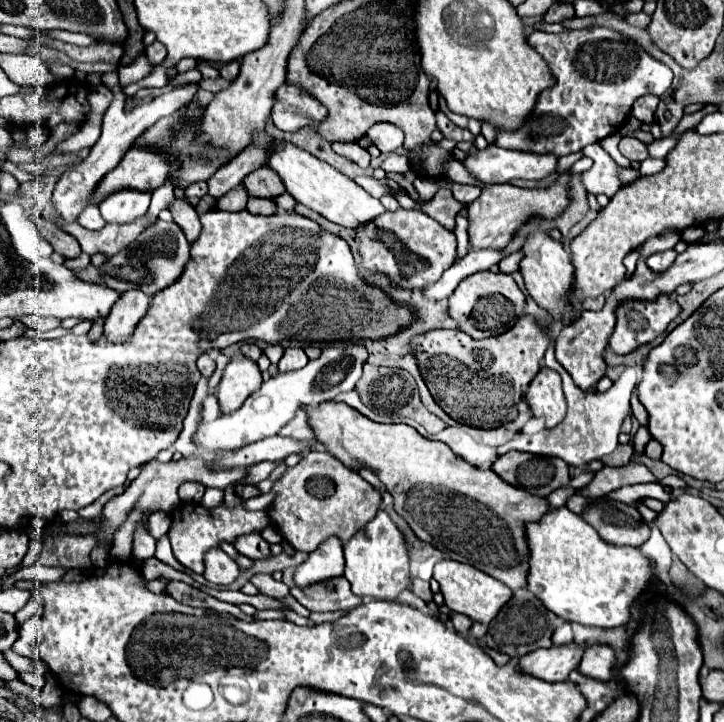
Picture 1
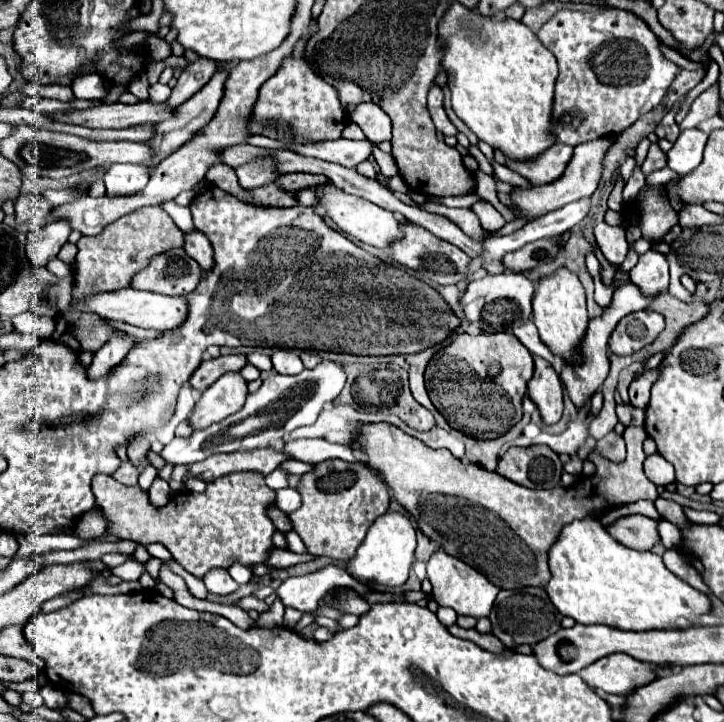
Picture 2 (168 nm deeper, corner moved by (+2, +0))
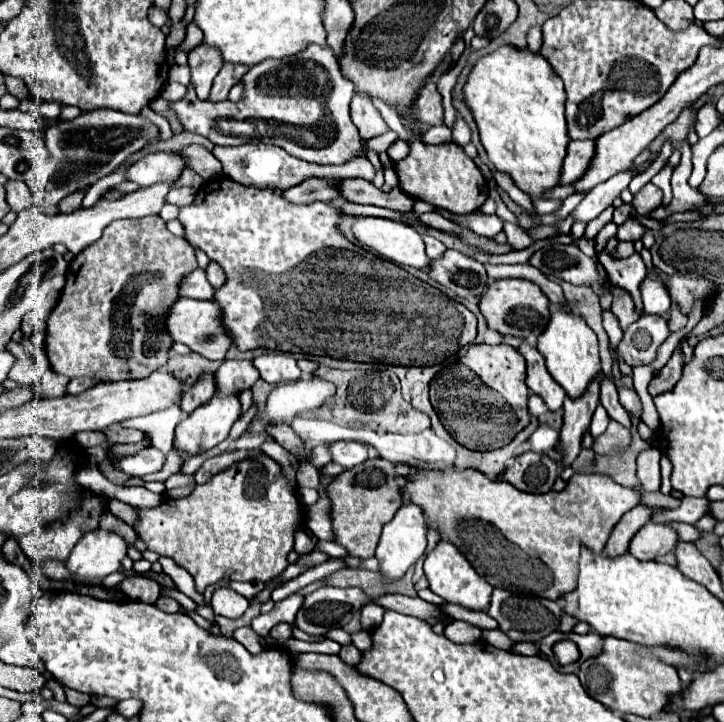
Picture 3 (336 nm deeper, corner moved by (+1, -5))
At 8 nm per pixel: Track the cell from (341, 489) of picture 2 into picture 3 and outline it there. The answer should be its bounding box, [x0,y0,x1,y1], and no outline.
[327,459,401,559]

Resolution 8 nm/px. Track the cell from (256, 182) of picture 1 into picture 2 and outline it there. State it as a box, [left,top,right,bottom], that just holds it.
[276,174,328,190]

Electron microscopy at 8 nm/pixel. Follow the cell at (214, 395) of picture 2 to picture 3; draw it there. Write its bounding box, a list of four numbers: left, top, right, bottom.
[173,397,241,463]

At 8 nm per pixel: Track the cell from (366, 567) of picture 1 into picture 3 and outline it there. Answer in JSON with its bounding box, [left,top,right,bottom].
[375,503,427,581]

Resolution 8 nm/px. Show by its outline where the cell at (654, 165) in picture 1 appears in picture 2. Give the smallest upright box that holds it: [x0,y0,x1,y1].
[666,130,708,174]

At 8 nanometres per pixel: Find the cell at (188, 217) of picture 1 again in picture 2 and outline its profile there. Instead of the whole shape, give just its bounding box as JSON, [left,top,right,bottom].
[184,230,212,270]

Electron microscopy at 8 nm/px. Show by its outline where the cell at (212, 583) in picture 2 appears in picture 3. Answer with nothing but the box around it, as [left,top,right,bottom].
[211,587,249,619]

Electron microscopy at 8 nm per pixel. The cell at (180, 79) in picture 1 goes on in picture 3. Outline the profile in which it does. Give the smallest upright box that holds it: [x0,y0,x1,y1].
[161,82,187,101]

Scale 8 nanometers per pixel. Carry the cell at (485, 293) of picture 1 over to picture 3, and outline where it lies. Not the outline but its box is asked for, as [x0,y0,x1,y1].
[479,279,549,341]

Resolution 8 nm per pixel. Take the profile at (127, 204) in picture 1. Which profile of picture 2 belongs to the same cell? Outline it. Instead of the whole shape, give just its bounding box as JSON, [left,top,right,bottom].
[104,164,148,198]

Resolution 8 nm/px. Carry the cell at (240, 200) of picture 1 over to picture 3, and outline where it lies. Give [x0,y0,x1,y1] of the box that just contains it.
[213,143,375,189]

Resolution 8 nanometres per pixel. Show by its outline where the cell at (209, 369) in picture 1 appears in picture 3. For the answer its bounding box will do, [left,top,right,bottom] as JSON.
[181,375,215,413]

